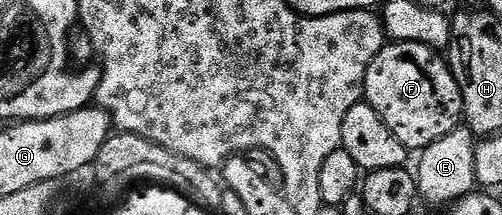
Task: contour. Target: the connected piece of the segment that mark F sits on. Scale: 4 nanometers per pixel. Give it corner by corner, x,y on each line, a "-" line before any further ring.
420,41
387,42
372,58
364,78
364,100
384,118
384,126
404,142
408,150
432,146
463,123
460,86
447,57

